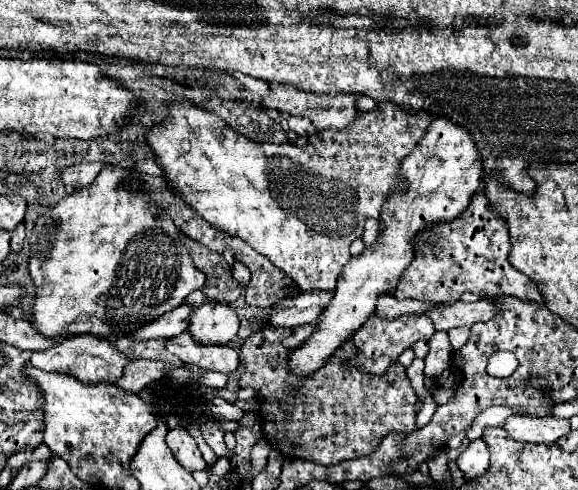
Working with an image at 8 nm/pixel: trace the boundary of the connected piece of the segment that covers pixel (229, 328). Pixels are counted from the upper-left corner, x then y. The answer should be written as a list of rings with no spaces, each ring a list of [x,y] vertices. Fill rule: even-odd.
[[[205,303],[193,311],[187,333],[201,345],[227,345],[239,329],[239,319],[229,305]]]

